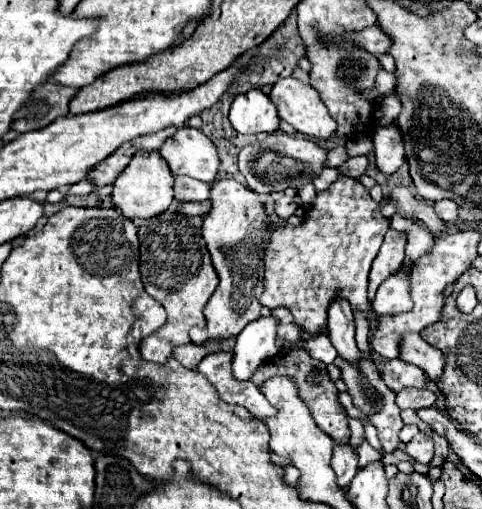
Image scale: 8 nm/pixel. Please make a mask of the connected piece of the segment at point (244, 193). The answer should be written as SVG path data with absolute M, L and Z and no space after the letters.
M230 177L212 183L210 201L212 209L204 217L202 235L220 283L204 307L206 327L194 327L190 331L190 339L194 345L206 345L208 341L236 337L250 321L256 321L262 311L258 299L264 291L262 257L264 239L270 237L268 215L262 203L258 201L258 195Z

